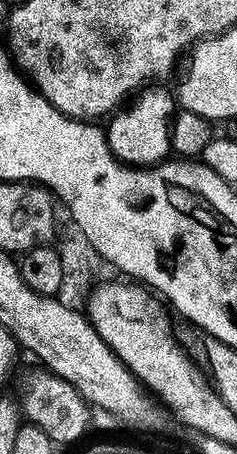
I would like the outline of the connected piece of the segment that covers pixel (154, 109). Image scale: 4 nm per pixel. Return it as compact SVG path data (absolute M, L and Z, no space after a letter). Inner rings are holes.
M164 85L145 86L127 106L107 120L106 134L112 156L129 167L155 167L157 163L165 162L173 154L172 123L177 112L178 103L169 88L167 91Z

